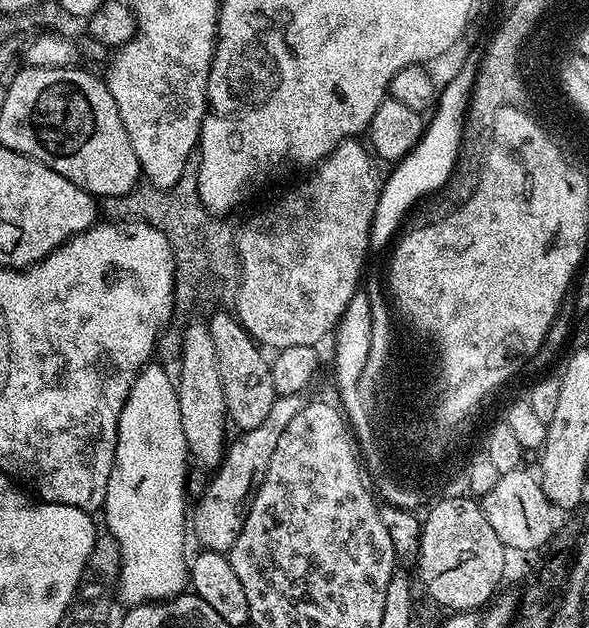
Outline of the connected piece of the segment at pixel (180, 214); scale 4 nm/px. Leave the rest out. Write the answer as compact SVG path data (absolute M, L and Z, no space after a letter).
M146 184L125 195L123 198L113 198L102 207L101 214L107 220L138 220L147 222L157 228L169 240L171 251L175 254L175 305L180 311L187 310L203 293L234 295L239 289L239 254L235 250L235 239L232 231L227 231L226 221L204 208L202 202L194 193L179 194L169 190L158 190L156 186Z

